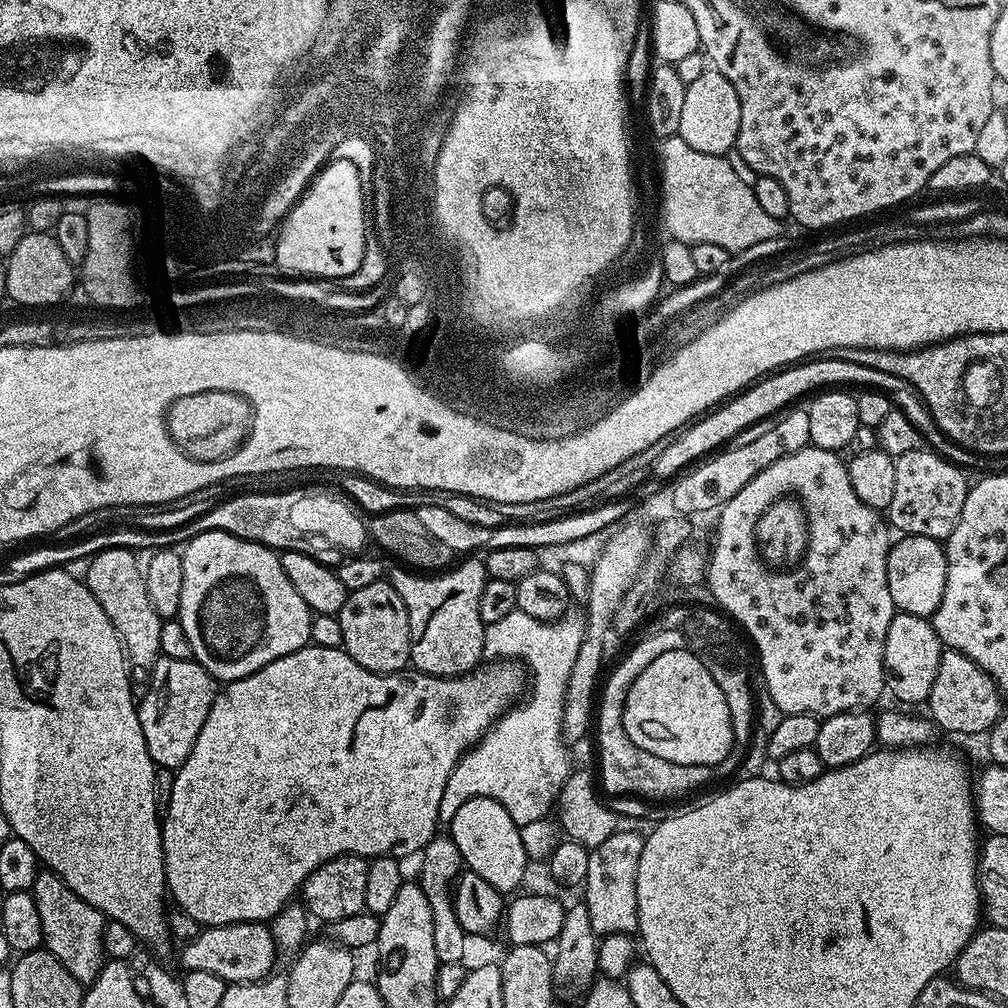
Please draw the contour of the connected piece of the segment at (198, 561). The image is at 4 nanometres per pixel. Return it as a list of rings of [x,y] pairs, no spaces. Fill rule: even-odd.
[[[200,533],[182,548],[182,602],[178,617],[186,638],[190,638],[192,659],[201,664],[217,682],[241,680],[300,648],[309,647],[314,613],[290,586],[279,555],[266,545],[246,541],[230,533]]]

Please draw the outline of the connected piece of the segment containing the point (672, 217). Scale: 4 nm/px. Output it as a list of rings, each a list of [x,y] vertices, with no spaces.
[[[677,134],[665,136],[660,144],[660,202],[658,209],[663,216],[662,228],[669,233],[671,239],[680,240],[683,244],[713,244],[722,246],[730,254],[744,252],[755,244],[764,244],[772,240],[780,232],[781,221],[770,218],[762,206],[758,206],[758,198],[754,198],[752,186],[746,185],[734,174],[730,162],[723,156],[702,154],[694,150],[694,146],[686,146],[686,142]]]

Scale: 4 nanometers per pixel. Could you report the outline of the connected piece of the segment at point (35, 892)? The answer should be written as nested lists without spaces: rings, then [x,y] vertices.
[[[41,870],[30,891],[38,906],[38,918],[42,918],[43,947],[54,954],[54,958],[58,958],[58,962],[62,962],[70,974],[74,974],[79,984],[87,986],[95,982],[106,963],[106,917],[94,906],[90,906],[90,902],[78,898],[78,894],[74,894],[74,890],[70,890],[70,886],[66,886],[66,882],[56,872]]]

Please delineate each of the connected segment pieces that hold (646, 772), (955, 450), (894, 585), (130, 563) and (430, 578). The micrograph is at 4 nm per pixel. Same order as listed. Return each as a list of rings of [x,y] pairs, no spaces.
[[[594,740],[594,744],[599,785],[606,794],[608,792],[608,795],[613,797],[629,796],[639,797],[648,802],[670,802],[674,800],[672,798],[678,798],[702,787],[711,780],[715,772],[709,764],[690,766],[686,763],[669,762],[666,758],[636,746],[636,752],[640,752],[640,756],[636,756],[636,760],[624,760],[624,764],[636,764],[636,768],[624,768],[624,772],[616,768],[616,776],[612,776],[612,764],[604,764],[604,740]]]
[[[808,358],[803,362],[797,362],[785,367],[783,370],[777,370],[757,380],[755,384],[749,384],[744,391],[738,392],[735,396],[731,397],[732,428],[736,432],[744,432],[751,424],[756,424],[759,420],[766,419],[767,416],[773,415],[772,417],[775,417],[781,410],[795,405],[799,401],[796,400],[799,396],[805,395],[804,397],[807,397],[817,390],[828,390],[833,386],[852,386],[848,384],[864,384],[860,386],[867,386],[872,390],[887,392],[898,411],[906,414],[906,418],[910,418],[910,422],[914,422],[914,426],[920,432],[921,437],[925,441],[928,439],[929,442],[927,441],[927,443],[935,451],[939,452],[945,460],[949,460],[951,464],[965,470],[971,470],[975,466],[976,460],[978,461],[977,453],[969,452],[968,449],[960,447],[960,445],[954,443],[953,440],[949,440],[941,432],[938,425],[933,422],[932,416],[928,412],[928,407],[924,405],[924,401],[920,399],[920,395],[912,385],[894,374],[886,374],[877,368],[858,366],[858,362],[846,362],[845,360],[834,360],[831,358]]]
[[[907,534],[899,537],[900,541],[893,543],[888,550],[888,561],[886,562],[886,582],[890,586],[890,598],[894,602],[897,612],[914,614],[931,618],[938,610],[942,602],[942,594],[946,590],[946,554],[944,544],[934,538],[925,536],[910,536]]]
[[[110,548],[99,552],[87,561],[88,573],[82,579],[87,584],[90,594],[98,598],[98,606],[106,610],[106,618],[120,635],[124,645],[126,659],[133,669],[151,670],[160,654],[162,642],[162,626],[164,620],[154,610],[150,602],[150,594],[146,594],[146,582],[141,561],[136,561],[137,553],[131,548]]]
[[[476,558],[461,559],[455,566],[439,574],[417,574],[404,566],[396,566],[393,572],[391,569],[390,582],[394,590],[398,590],[398,598],[402,598],[406,606],[406,614],[410,618],[410,638],[412,639],[410,664],[417,672],[425,672],[431,676],[464,676],[485,659],[484,630],[486,626],[482,622],[480,603],[484,583],[489,576],[485,561],[480,558],[472,559]]]

